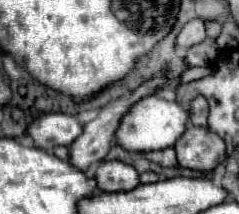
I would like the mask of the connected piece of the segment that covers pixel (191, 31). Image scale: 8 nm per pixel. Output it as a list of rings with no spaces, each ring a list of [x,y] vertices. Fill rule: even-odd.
[[[194,18],[194,20],[190,20],[190,22],[180,30],[180,34],[176,36],[176,48],[190,48],[190,46],[194,46],[194,44],[200,44],[204,38],[206,38],[204,20]]]

